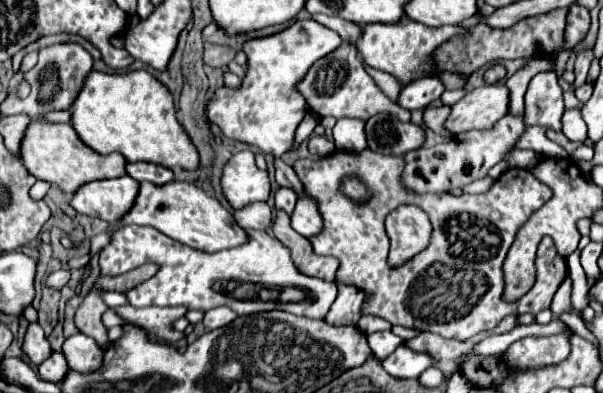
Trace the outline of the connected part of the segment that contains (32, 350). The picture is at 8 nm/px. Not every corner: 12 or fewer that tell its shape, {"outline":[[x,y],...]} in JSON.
{"outline":[[30,323],[24,353],[36,365],[52,355],[38,323]]}

